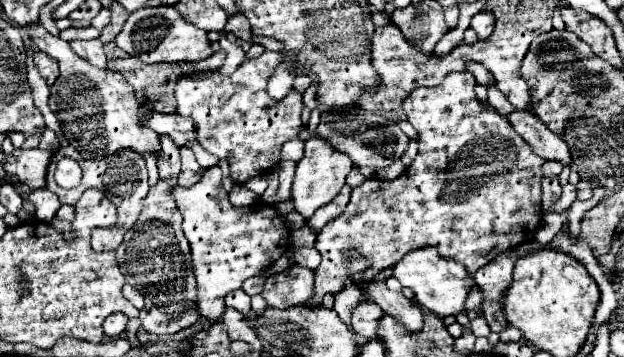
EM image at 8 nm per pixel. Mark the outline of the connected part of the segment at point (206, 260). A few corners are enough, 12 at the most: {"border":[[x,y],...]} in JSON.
{"border":[[222,169],[176,187],[198,307],[224,297],[290,247],[274,207],[234,207]]}

